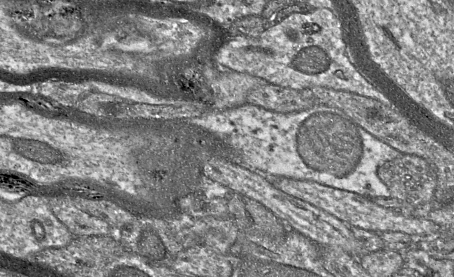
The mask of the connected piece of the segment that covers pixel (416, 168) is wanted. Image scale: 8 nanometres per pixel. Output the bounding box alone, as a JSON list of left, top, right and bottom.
[371,154,437,209]

